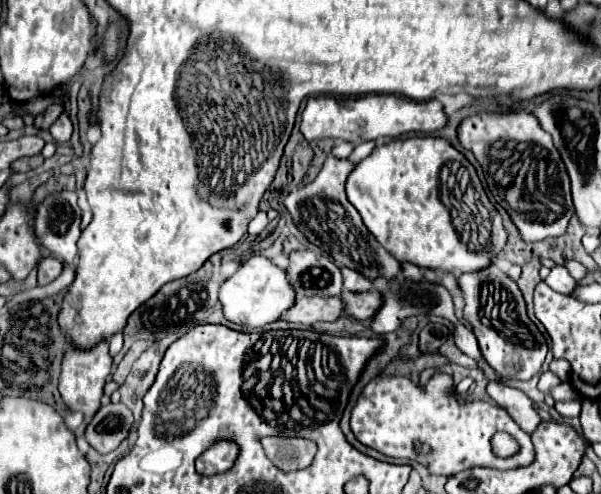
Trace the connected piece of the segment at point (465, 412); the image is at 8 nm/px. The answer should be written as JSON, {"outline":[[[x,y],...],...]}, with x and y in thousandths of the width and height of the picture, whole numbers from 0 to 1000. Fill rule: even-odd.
{"outline":[[[727,753],[707,785],[691,781],[681,765],[671,761],[654,761],[654,765],[627,761],[607,781],[594,822],[584,834],[584,870],[591,887],[601,899],[624,907],[641,923],[694,931],[717,960],[737,960],[737,964],[754,964],[787,943],[844,951],[884,939],[887,935],[884,887],[854,854],[847,834],[827,818],[810,818],[810,814],[784,814],[770,822],[760,818],[760,810],[747,802],[750,773],[754,773],[750,761],[734,753]],[[834,870],[847,874],[867,907],[860,919],[847,927],[820,919],[817,887]]]}

